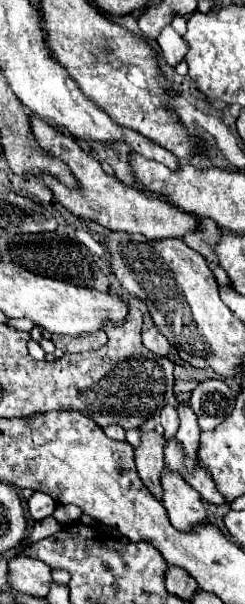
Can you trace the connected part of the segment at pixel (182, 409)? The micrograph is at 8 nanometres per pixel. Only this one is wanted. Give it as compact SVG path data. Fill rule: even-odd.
M179 402L177 404L177 412L181 418L181 426L177 432L177 440L183 444L185 448L185 464L189 470L193 470L195 462L197 462L197 444L199 444L199 426L197 426L197 418L191 410L191 406L187 402Z

